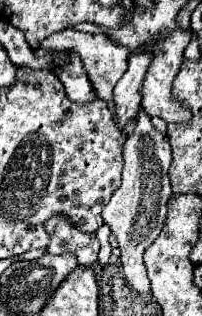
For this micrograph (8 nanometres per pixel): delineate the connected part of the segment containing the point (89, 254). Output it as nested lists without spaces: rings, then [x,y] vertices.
[[[57,213],[51,219],[43,223],[45,231],[49,233],[49,247],[47,253],[59,255],[59,253],[73,253],[79,263],[93,265],[97,263],[97,253],[99,253],[99,241],[95,233],[83,233],[75,227],[75,223],[69,219],[65,213]]]

